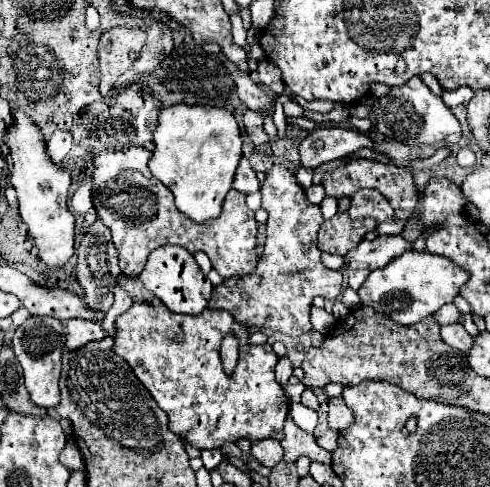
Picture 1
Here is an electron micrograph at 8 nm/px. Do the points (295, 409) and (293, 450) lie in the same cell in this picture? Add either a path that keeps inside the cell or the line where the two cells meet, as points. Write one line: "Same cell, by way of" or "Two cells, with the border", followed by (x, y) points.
Two cells, with the border (289, 413), (292, 415), (294, 422), (300, 428), (302, 428), (304, 432), (313, 433)

